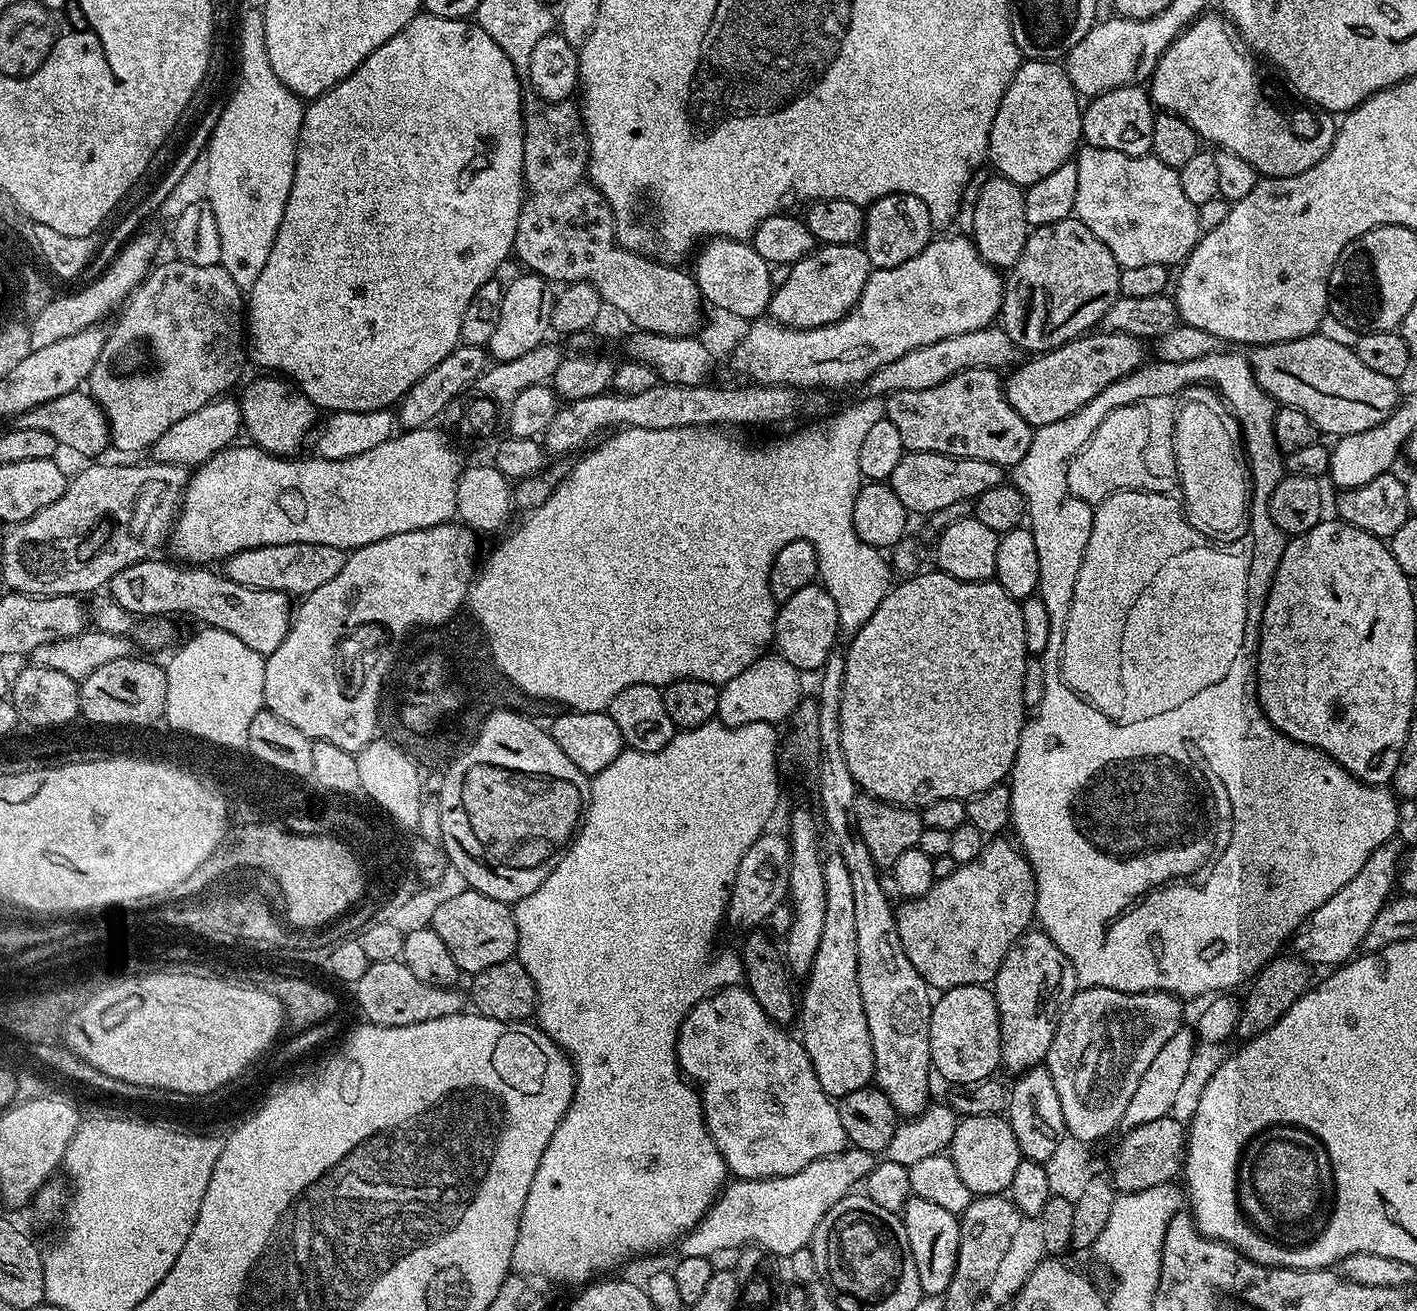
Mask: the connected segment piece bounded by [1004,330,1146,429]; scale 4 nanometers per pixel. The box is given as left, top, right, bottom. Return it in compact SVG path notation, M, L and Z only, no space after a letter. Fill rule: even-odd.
M1096 330L1077 336L1053 352L1041 352L1015 365L1007 373L1004 397L1033 429L1058 422L1086 406L1086 402L1090 402L1090 398L1094 398L1094 394L1104 390L1110 382L1130 374L1145 363L1144 348L1140 344L1143 344L1141 337L1121 332Z

